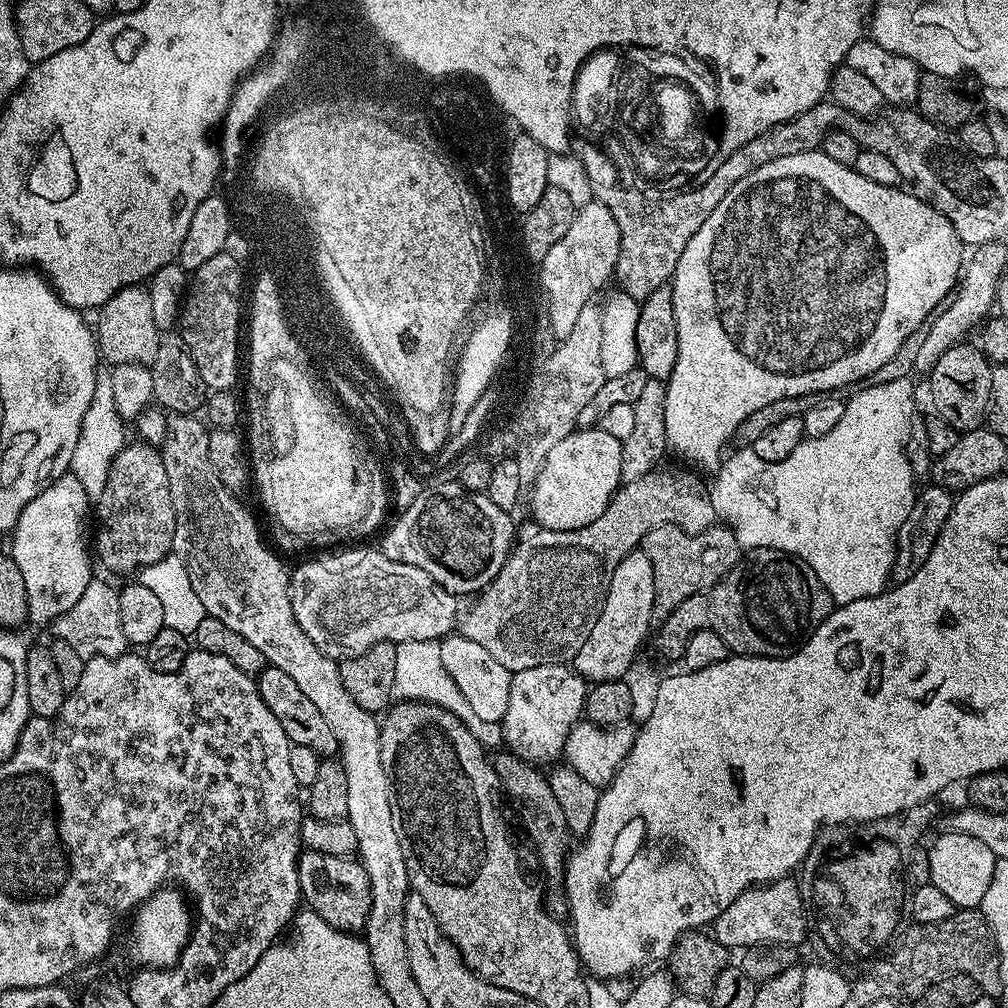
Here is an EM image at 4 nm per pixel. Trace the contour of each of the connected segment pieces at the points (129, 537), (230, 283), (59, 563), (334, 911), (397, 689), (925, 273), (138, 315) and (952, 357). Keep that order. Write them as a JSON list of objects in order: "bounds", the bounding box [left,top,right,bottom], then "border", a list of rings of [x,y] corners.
[{"bounds":[94,442,176,574],"border":[[[147,442],[127,443],[111,463],[106,486],[94,506],[94,554],[97,561],[116,574],[139,572],[172,552],[176,511],[170,495],[161,451]]]},{"bounds":[178,256,241,390],"border":[[[218,256],[211,263],[203,264],[204,268],[199,269],[199,275],[191,275],[188,291],[184,298],[182,311],[178,317],[178,331],[180,335],[184,336],[185,342],[190,348],[190,354],[193,356],[194,366],[197,367],[198,374],[202,378],[202,382],[208,390],[228,390],[233,386],[232,383],[236,380],[236,363],[241,363],[240,357],[240,321],[236,319],[236,291],[239,291],[239,277],[237,276],[236,264],[233,263],[228,256]]]},{"bounds":[10,474,94,626],"border":[[[71,474],[53,480],[49,488],[42,490],[42,494],[22,510],[20,522],[14,529],[15,536],[10,554],[22,570],[22,578],[26,578],[28,607],[32,610],[40,608],[41,622],[44,626],[51,625],[53,620],[66,614],[82,594],[86,594],[86,586],[94,579],[94,556],[90,551],[90,497],[82,482]]]},{"bounds":[298,851,372,934],"border":[[[301,851],[298,882],[303,903],[314,914],[318,914],[318,918],[340,931],[353,934],[363,931],[372,899],[366,870],[359,861],[321,852]]]},{"bounds":[393,640,503,748],"border":[[[404,640],[396,644],[393,697],[401,701],[420,700],[438,705],[458,717],[485,748],[496,748],[503,743],[501,723],[482,722],[482,718],[467,705],[466,698],[458,690],[454,680],[446,674],[439,641]]]},{"bounds":[665,151,962,470],"border":[[[822,151],[799,152],[790,154],[790,158],[774,158],[774,162],[766,162],[766,166],[758,166],[758,170],[746,174],[746,178],[742,178],[742,182],[738,182],[738,186],[734,186],[734,190],[730,190],[726,198],[718,202],[718,206],[714,206],[714,214],[702,222],[698,234],[686,242],[686,250],[682,250],[682,258],[678,258],[676,272],[670,281],[678,352],[670,378],[666,381],[665,424],[668,448],[672,452],[676,451],[685,460],[681,461],[693,469],[715,470],[722,463],[720,451],[724,443],[733,439],[739,424],[749,418],[754,410],[780,398],[815,392],[832,394],[835,388],[867,381],[878,369],[886,366],[894,354],[898,354],[898,346],[902,346],[902,342],[906,342],[914,330],[929,323],[930,317],[940,308],[942,298],[953,295],[962,275],[960,251],[962,245],[952,223],[925,200],[920,200],[900,186],[878,186],[878,182],[862,178],[862,174],[858,174],[855,168],[847,168],[842,166],[842,162],[834,162],[834,158],[826,158]]]},{"bounds":[94,286,161,365],"border":[[[133,286],[123,288],[114,294],[98,309],[100,316],[94,320],[94,335],[99,355],[109,360],[109,365],[151,364],[155,360],[161,329],[156,327],[154,313],[150,307],[150,294],[147,287]]]},{"bounds":[932,342,993,434],"border":[[[961,342],[955,344],[932,368],[932,400],[936,403],[935,411],[950,426],[954,426],[961,434],[972,432],[985,423],[990,402],[990,378],[993,365],[975,343]]]}]

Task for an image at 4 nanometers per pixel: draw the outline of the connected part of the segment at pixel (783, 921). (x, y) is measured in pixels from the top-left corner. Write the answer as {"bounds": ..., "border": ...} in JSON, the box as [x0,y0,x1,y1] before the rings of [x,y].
{"bounds":[714,878,805,950],"border":[[[792,878],[773,880],[771,884],[761,884],[744,889],[742,894],[738,894],[738,898],[734,898],[734,902],[730,902],[730,906],[726,906],[726,910],[722,910],[722,914],[714,922],[715,928],[715,940],[729,950],[736,950],[736,948],[747,950],[755,948],[758,944],[787,944],[789,940],[798,940],[805,937],[794,880]]]}

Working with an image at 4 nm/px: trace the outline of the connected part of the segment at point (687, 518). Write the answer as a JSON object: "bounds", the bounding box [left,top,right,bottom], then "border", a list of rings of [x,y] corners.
{"bounds":[459,466,717,673],"border":[[[657,466],[642,478],[621,483],[604,513],[586,526],[565,532],[537,527],[529,536],[521,540],[519,537],[500,573],[479,593],[480,601],[465,616],[463,613],[459,617],[459,635],[470,638],[470,642],[478,642],[478,646],[486,646],[490,655],[511,673],[530,670],[534,666],[575,661],[578,650],[582,650],[582,642],[590,638],[590,630],[594,630],[594,622],[598,622],[602,614],[610,578],[618,562],[622,562],[626,554],[637,551],[646,533],[663,524],[673,524],[695,534],[717,523],[709,485],[703,484],[696,477],[699,475],[687,467],[664,467]]]}

